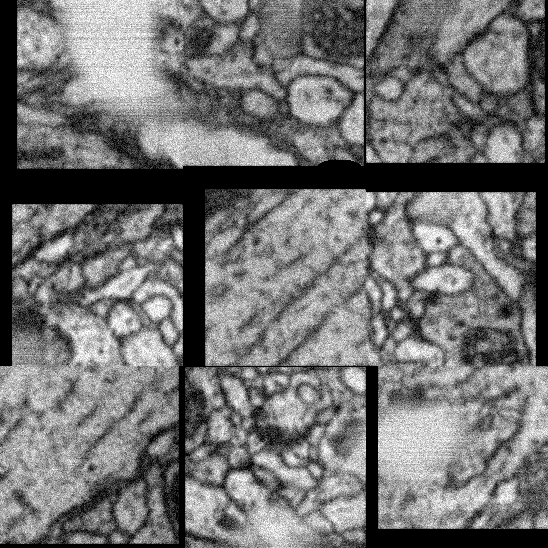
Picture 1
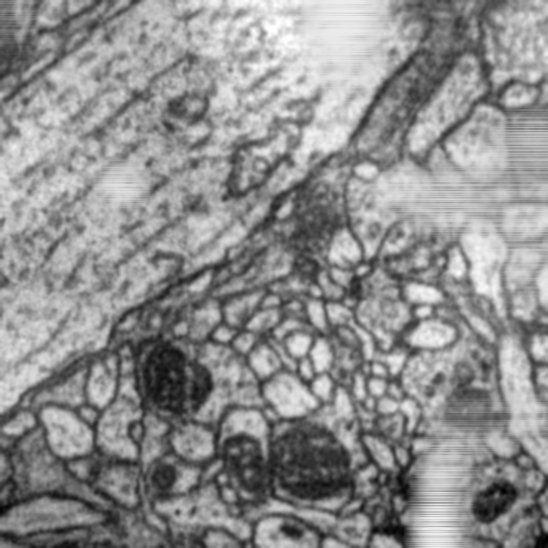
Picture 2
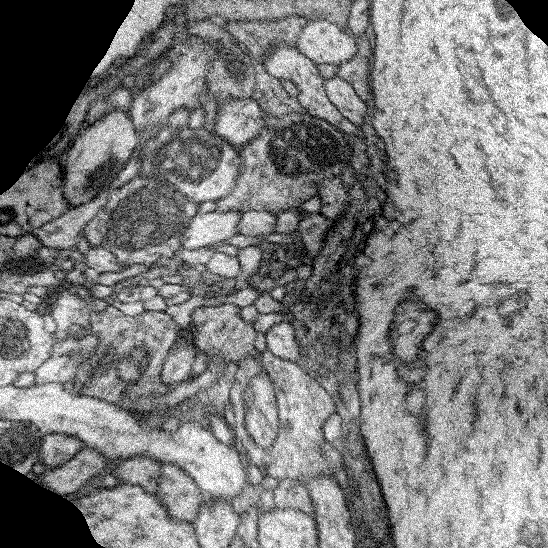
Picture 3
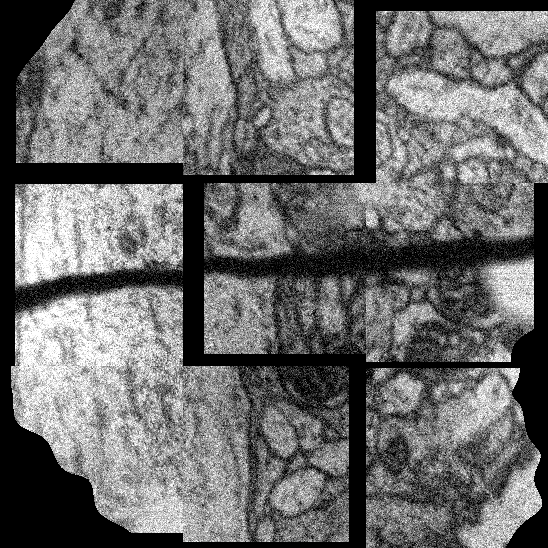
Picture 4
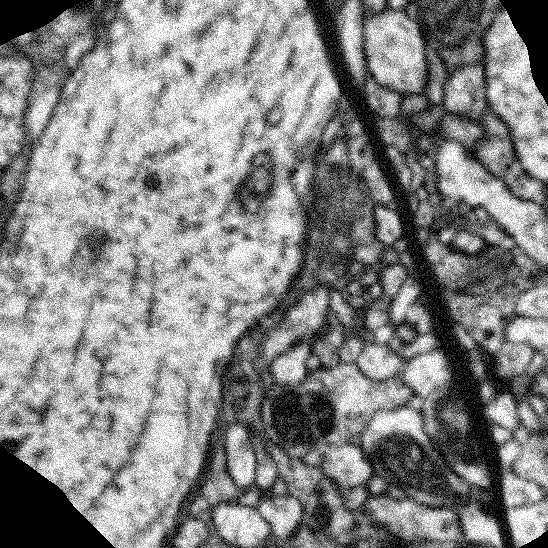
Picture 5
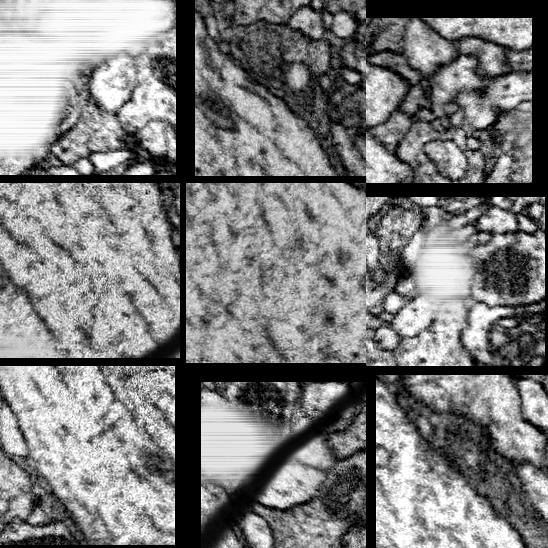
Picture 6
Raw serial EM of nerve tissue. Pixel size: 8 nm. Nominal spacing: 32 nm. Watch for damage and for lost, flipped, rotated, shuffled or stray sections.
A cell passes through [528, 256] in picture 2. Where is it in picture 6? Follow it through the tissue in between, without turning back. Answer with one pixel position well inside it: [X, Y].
[492, 64]

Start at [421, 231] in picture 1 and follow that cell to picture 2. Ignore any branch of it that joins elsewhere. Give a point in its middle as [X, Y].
[415, 293]

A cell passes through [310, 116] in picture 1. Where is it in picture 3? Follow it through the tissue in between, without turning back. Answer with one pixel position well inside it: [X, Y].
[100, 155]

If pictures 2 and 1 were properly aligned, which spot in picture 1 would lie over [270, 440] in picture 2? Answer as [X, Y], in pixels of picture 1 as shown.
[303, 0]

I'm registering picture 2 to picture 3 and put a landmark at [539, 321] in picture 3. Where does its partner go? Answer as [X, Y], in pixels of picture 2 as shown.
[190, 68]

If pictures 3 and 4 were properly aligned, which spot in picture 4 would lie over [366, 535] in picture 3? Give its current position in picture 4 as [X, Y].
[236, 14]

